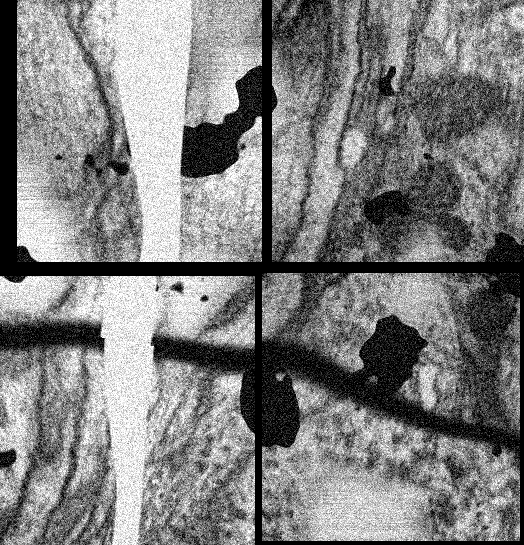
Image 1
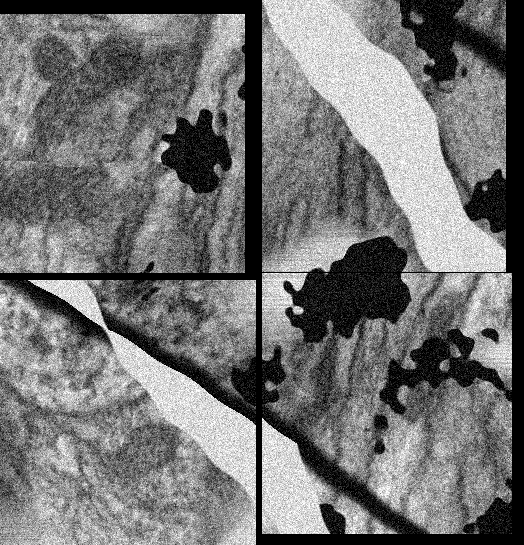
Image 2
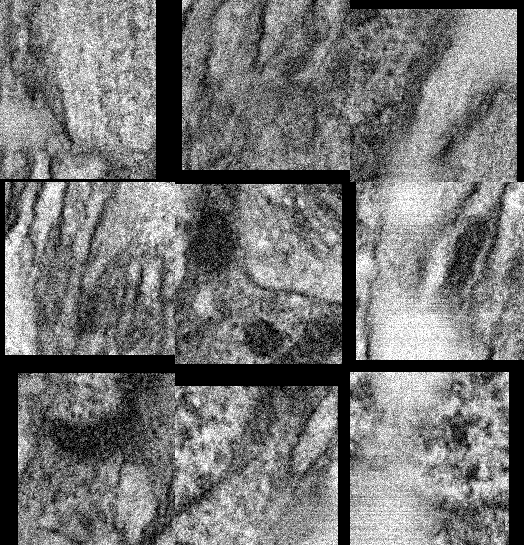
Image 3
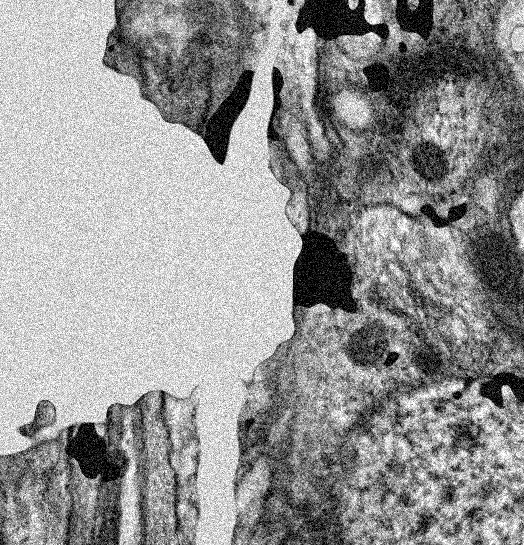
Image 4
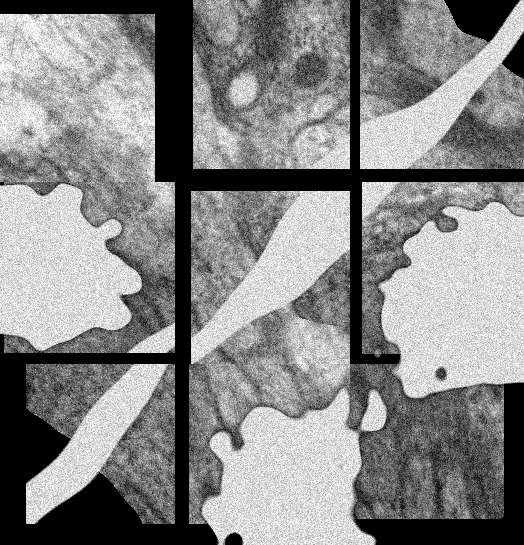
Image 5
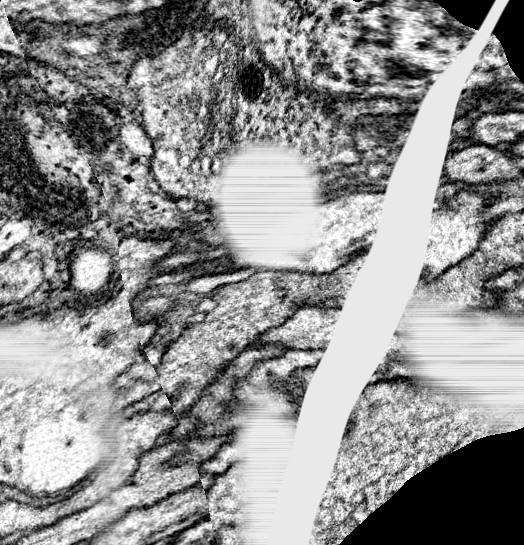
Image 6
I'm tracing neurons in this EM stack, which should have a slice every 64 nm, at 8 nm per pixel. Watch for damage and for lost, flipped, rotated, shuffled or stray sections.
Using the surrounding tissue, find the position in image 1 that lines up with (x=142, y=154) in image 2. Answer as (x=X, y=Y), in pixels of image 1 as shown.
(x=373, y=149)

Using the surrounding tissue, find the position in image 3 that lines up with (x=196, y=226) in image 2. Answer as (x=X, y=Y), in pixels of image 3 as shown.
(x=32, y=288)

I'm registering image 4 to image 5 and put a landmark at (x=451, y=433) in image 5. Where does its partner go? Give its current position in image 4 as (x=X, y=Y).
(x=328, y=505)

